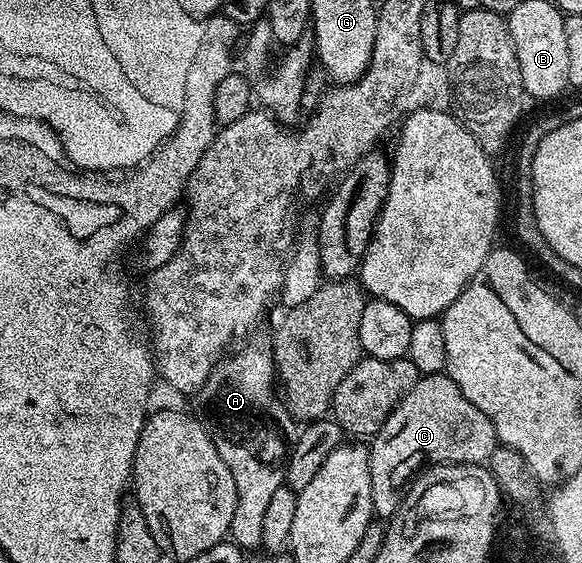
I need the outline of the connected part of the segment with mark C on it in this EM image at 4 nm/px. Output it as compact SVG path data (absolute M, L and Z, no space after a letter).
M448 373L439 375L423 375L418 378L416 385L399 401L397 408L383 421L383 425L372 436L369 448L369 464L371 465L371 501L373 510L378 516L392 517L401 506L403 492L408 488L411 480L426 465L438 463L475 463L488 464L491 453L499 446L495 425L483 413L483 409L475 409L467 397L451 381Z

